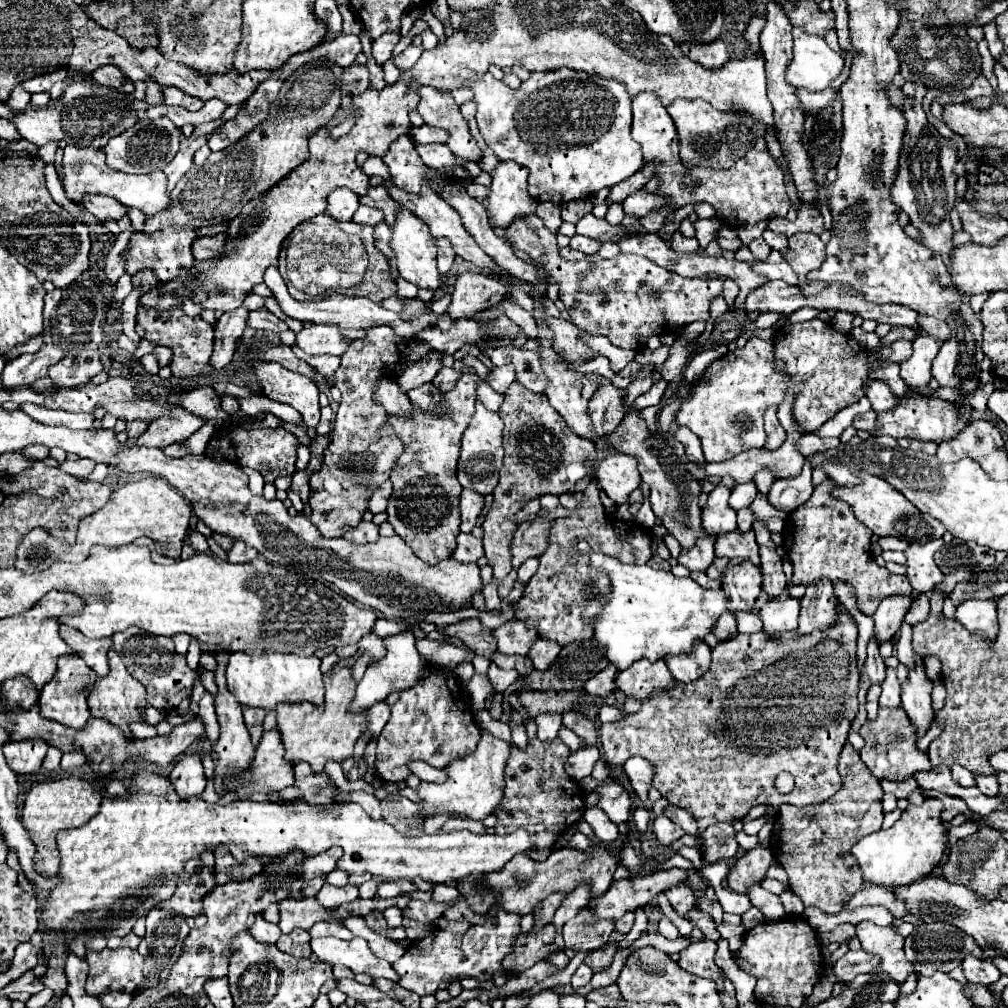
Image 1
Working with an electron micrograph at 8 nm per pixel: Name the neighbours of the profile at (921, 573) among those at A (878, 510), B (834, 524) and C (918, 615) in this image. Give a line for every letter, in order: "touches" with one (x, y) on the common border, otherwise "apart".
A: touches (925, 542)
B: touches (909, 583)
C: touches (922, 594)

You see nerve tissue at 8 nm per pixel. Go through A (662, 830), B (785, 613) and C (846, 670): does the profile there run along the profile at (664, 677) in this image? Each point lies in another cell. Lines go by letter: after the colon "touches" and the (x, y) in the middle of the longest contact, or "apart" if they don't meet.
A: apart
B: apart
C: touches (658, 692)

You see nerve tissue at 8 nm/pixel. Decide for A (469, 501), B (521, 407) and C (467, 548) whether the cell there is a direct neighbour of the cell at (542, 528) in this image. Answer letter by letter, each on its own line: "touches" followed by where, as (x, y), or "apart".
A: apart
B: touches (510, 546)
C: apart

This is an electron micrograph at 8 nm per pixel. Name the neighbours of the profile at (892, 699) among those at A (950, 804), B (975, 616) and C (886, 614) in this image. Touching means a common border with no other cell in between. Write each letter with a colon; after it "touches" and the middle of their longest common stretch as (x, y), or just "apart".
A: apart
B: apart
C: apart

